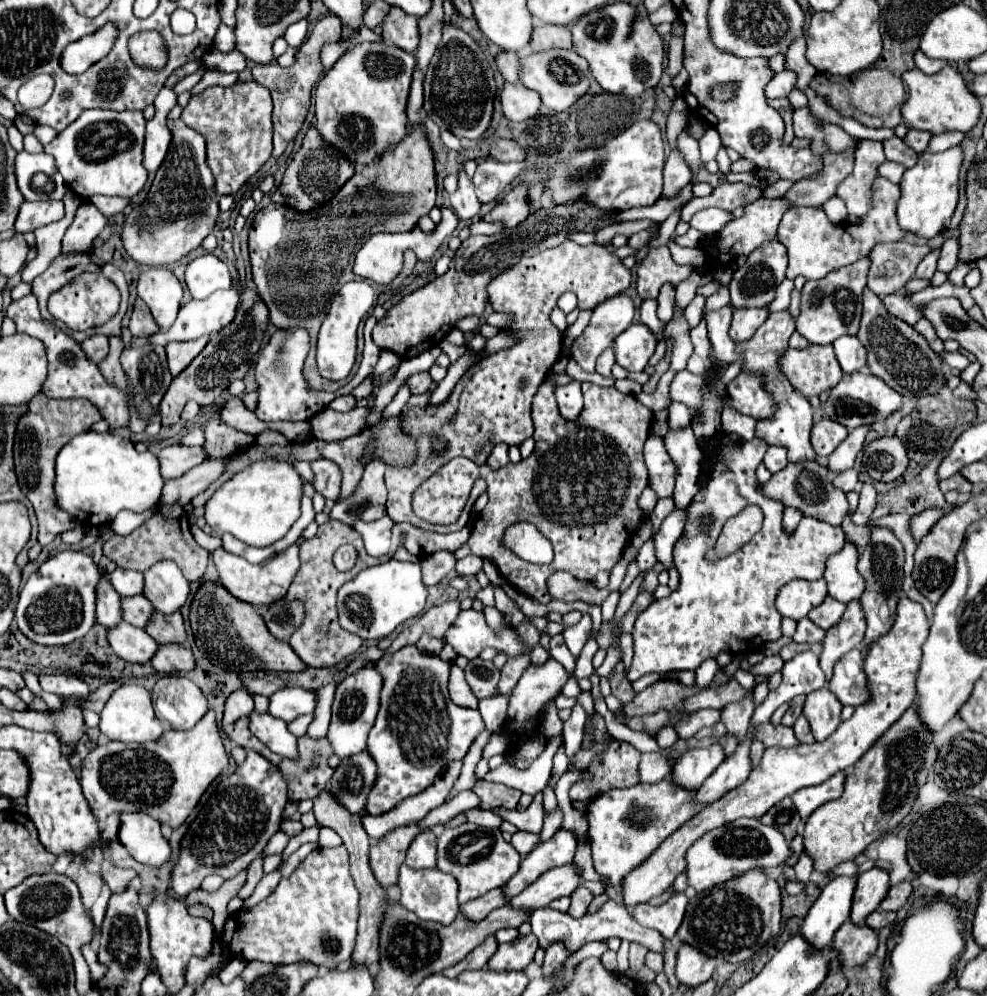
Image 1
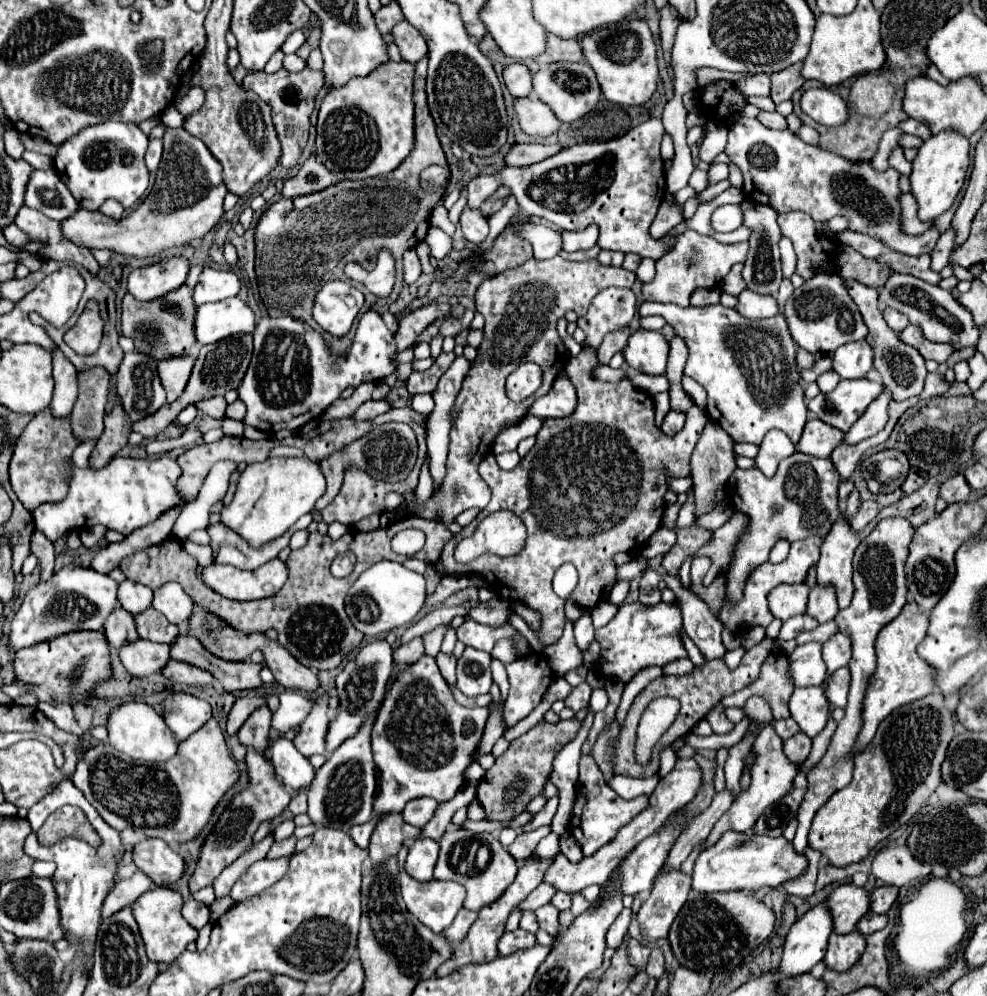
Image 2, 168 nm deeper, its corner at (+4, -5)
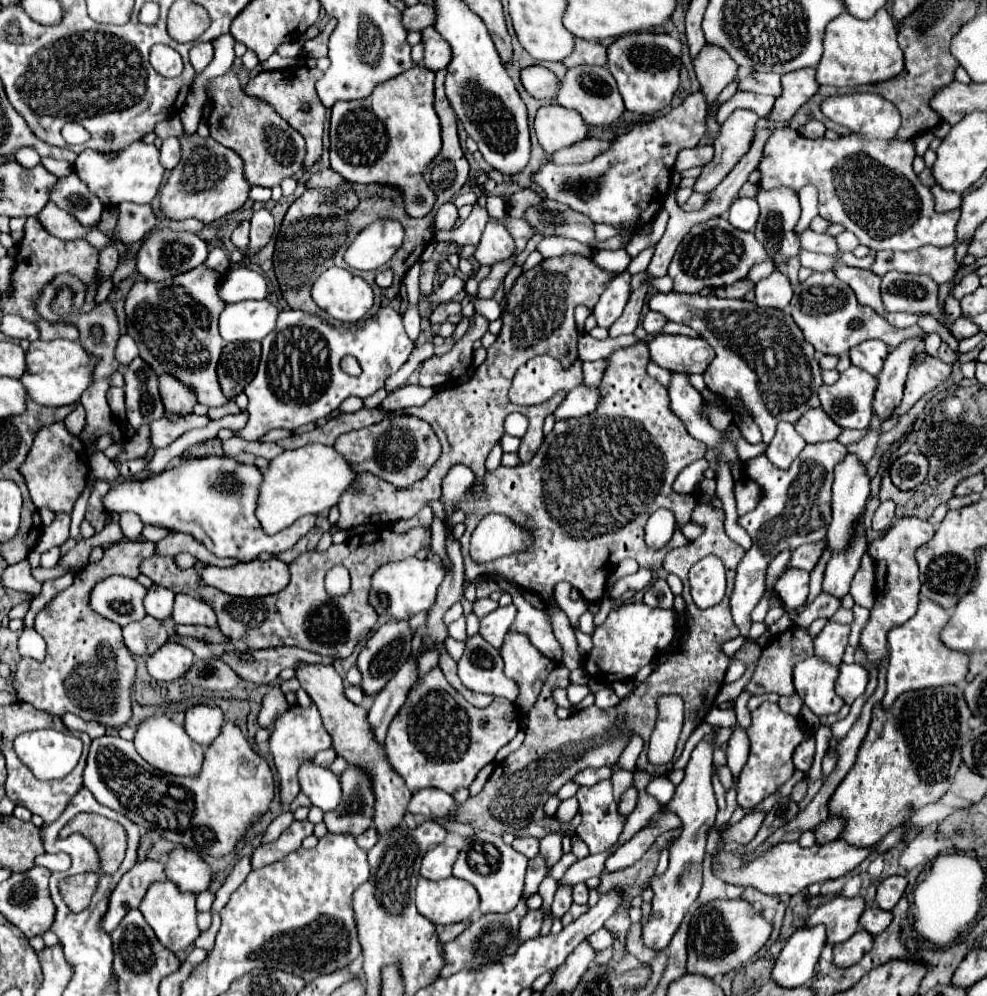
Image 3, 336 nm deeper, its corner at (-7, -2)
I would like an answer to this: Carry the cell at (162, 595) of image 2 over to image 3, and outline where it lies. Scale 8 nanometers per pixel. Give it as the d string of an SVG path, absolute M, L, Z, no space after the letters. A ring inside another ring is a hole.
M176 595L174 605L174 623L184 625L204 625L204 627L216 627L216 613L214 609L190 595Z

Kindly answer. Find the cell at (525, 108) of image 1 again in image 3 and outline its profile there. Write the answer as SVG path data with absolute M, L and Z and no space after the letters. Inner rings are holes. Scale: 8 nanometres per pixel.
M550 103L538 109L534 119L534 131L542 149L552 155L586 139L588 125L580 117L580 113L566 109L558 103Z

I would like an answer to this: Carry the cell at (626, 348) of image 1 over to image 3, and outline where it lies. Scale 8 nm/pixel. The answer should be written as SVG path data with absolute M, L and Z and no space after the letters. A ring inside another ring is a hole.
M656 335L648 341L650 357L654 363L668 371L704 373L714 359L712 347L702 337L686 335Z

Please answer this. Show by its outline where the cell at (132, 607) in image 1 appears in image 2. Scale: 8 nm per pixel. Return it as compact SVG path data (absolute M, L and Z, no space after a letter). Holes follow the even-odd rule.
M147 608L141 614L135 614L135 624L137 632L141 638L151 640L151 642L165 642L171 644L177 636L177 626L165 620L155 608Z

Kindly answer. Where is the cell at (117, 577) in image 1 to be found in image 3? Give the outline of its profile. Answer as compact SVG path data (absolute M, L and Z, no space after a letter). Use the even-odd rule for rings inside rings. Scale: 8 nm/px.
M152 585L148 589L148 597L144 597L146 613L152 615L158 621L172 619L172 607L174 607L174 593L166 587Z

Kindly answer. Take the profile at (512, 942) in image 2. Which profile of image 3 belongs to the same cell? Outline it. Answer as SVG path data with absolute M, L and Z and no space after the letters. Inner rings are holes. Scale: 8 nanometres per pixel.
M528 909L526 917L520 921L520 939L530 939L540 935L540 927L544 921L544 911L542 909Z

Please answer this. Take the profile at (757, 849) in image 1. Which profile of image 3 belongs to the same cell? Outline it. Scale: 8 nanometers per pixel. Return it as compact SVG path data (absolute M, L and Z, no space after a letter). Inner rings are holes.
M842 837L826 845L814 845L808 849L802 849L798 843L780 843L750 863L744 863L744 855L740 851L734 851L734 853L724 851L724 853L718 853L720 861L714 863L714 875L718 875L720 879L728 883L756 887L758 891L770 893L770 895L796 895L812 883L838 879L850 873L872 851L876 851L876 847L854 847L854 845L848 845Z

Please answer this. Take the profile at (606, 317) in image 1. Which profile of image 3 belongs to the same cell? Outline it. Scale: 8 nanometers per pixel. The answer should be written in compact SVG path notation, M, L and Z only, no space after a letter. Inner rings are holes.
M622 271L610 281L610 285L606 287L606 291L602 293L600 301L592 311L598 325L608 329L622 315L628 297L630 297L630 273Z

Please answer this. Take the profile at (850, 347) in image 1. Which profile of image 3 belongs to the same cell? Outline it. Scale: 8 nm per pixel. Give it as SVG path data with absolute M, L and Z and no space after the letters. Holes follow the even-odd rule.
M878 339L862 341L850 349L852 363L868 371L870 375L878 375L882 371L886 357L888 357L888 345L884 345L884 341L878 341Z

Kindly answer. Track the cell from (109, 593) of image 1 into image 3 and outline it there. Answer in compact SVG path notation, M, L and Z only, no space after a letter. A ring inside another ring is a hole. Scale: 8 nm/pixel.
M144 617L144 621L136 621L128 627L124 627L124 641L126 647L140 657L150 657L156 653L164 643L168 643L168 631L164 629L162 621L156 621L154 617Z

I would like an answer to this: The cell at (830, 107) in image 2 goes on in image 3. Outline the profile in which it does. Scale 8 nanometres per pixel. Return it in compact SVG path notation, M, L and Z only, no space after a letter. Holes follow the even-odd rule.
M854 93L844 97L828 97L822 103L822 111L832 121L846 125L852 135L838 137L834 141L822 139L806 139L800 137L796 131L776 131L764 149L764 157L760 161L760 187L774 189L774 187L790 187L800 189L802 185L816 185L820 193L820 217L828 223L840 223L844 229L852 231L860 245L866 245L874 251L912 251L920 245L938 245L948 247L956 243L956 223L960 219L960 209L948 213L934 211L934 197L930 187L926 187L920 177L914 179L912 159L916 155L914 141L900 141L896 131L900 129L900 113L898 109L880 95L874 93Z

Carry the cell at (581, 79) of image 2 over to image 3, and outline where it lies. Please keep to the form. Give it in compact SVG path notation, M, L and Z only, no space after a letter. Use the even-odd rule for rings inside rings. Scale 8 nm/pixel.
M580 65L576 69L570 69L562 79L556 101L566 109L576 109L590 127L610 125L624 113L624 101L622 95L618 93L618 85L614 77L606 67L596 67L596 65Z

